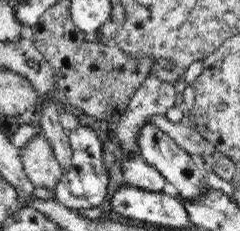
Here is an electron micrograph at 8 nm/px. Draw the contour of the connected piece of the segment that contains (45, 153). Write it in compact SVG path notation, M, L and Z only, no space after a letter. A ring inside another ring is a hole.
M40 130L19 151L24 171L28 179L32 181L32 185L36 188L55 189L61 180L63 171L60 169L60 163L56 160L45 134Z

